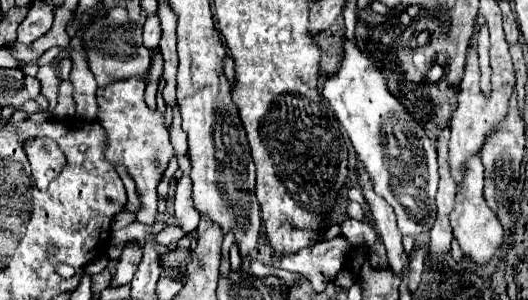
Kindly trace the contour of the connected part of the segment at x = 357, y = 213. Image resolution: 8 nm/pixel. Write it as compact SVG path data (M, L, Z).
M348 203L348 207L346 207L346 215L348 215L350 219L358 219L358 221L370 223L370 225L374 227L374 223L368 219L368 215L366 215L366 211L362 209L362 205L360 205L360 203Z

